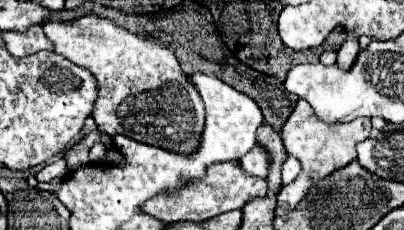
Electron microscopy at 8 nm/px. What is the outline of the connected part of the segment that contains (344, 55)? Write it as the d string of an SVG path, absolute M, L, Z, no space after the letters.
M342 44L340 50L338 50L338 60L336 60L336 62L346 70L346 68L350 68L350 66L354 64L356 54L358 54L358 52L352 52L352 50L348 50L348 48Z

